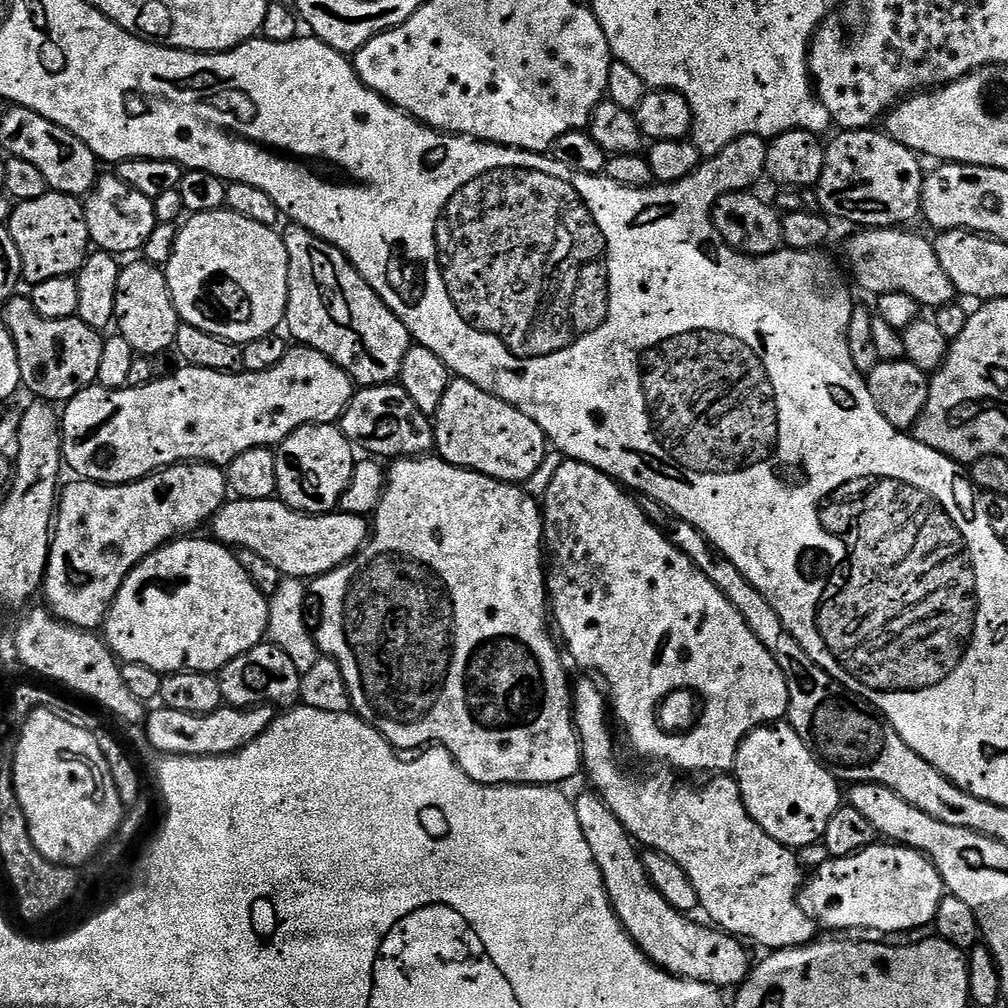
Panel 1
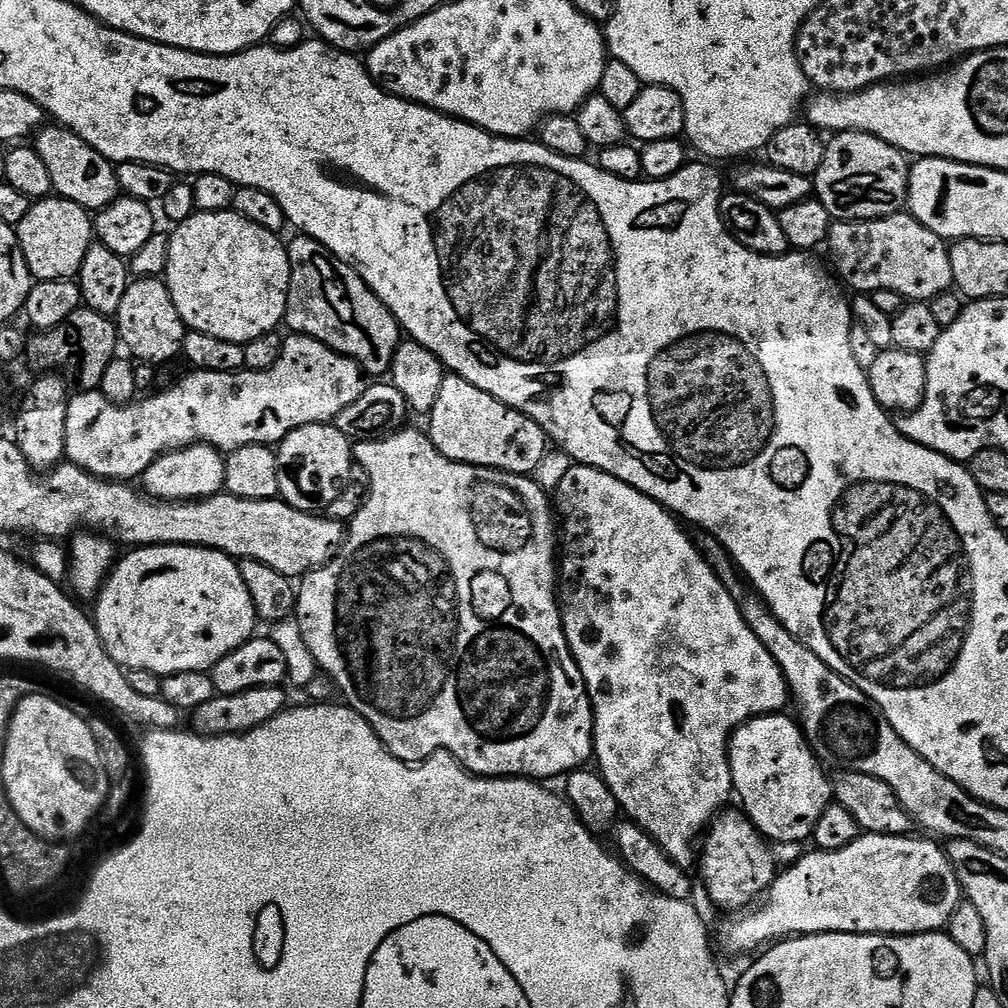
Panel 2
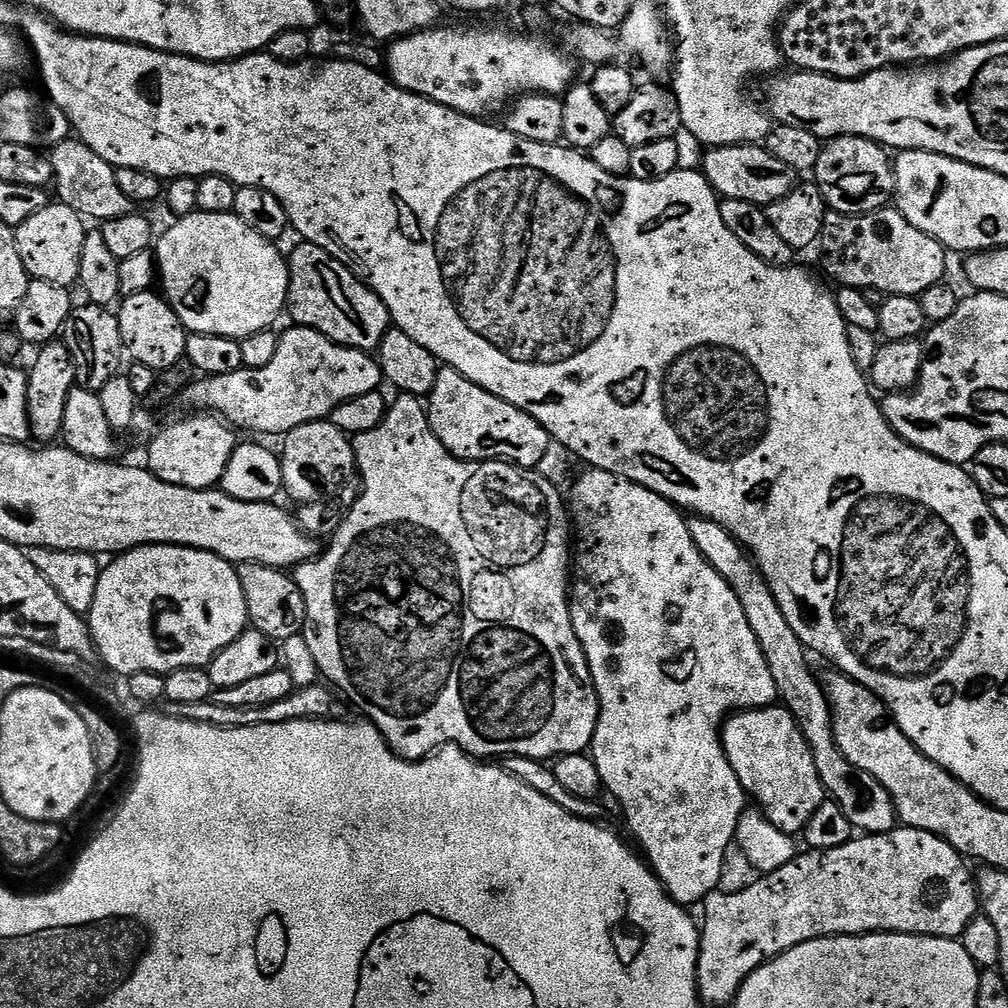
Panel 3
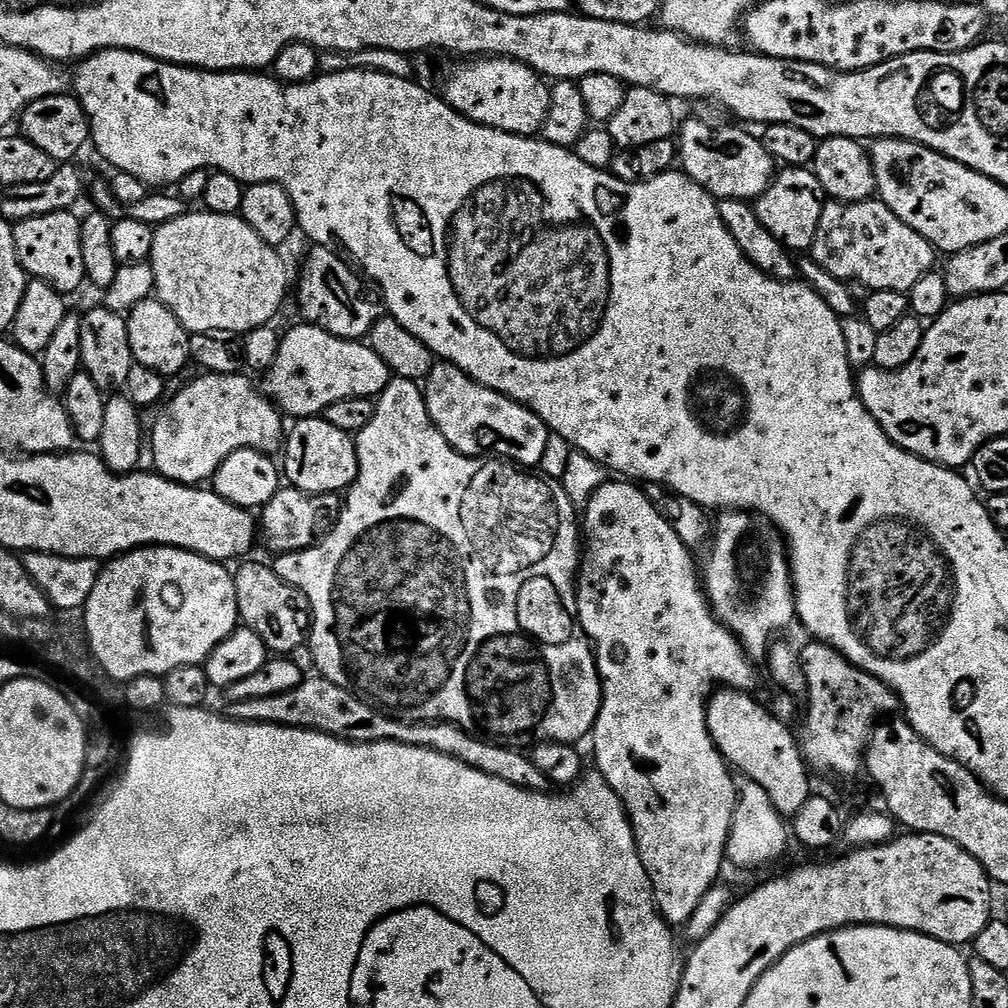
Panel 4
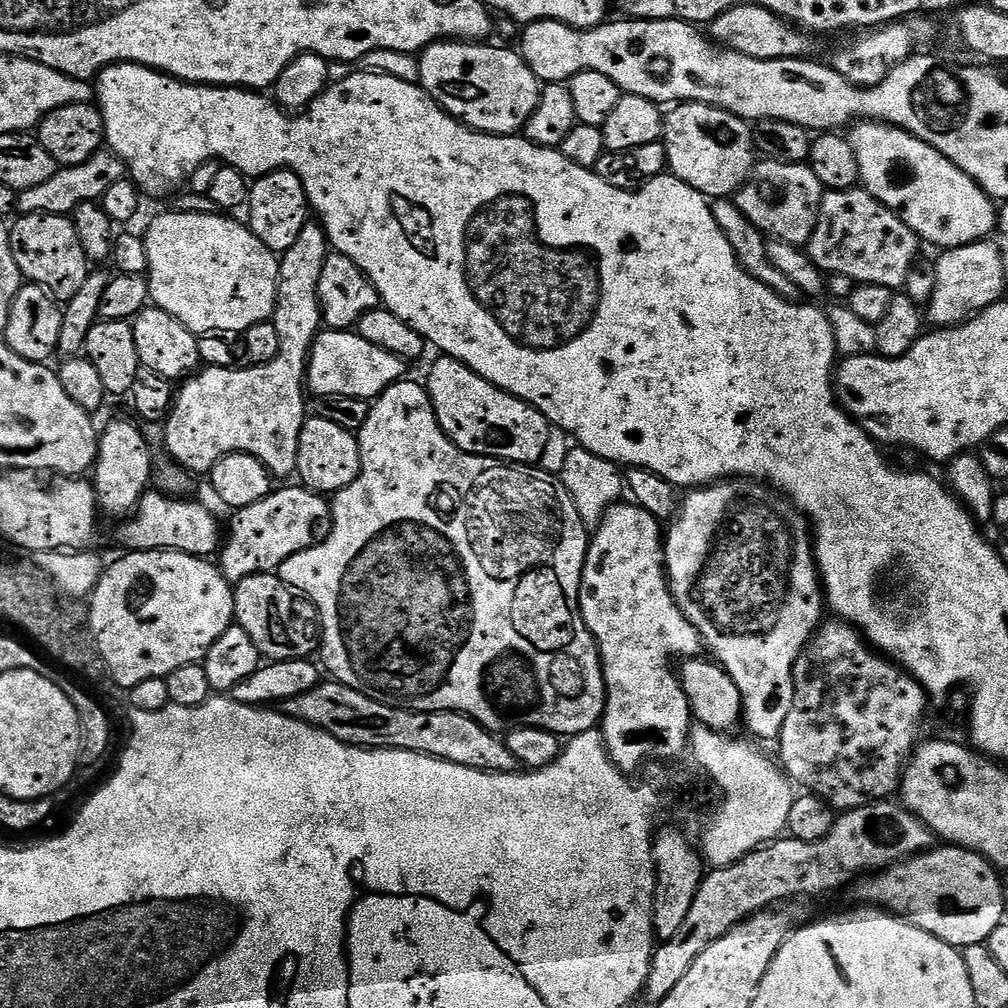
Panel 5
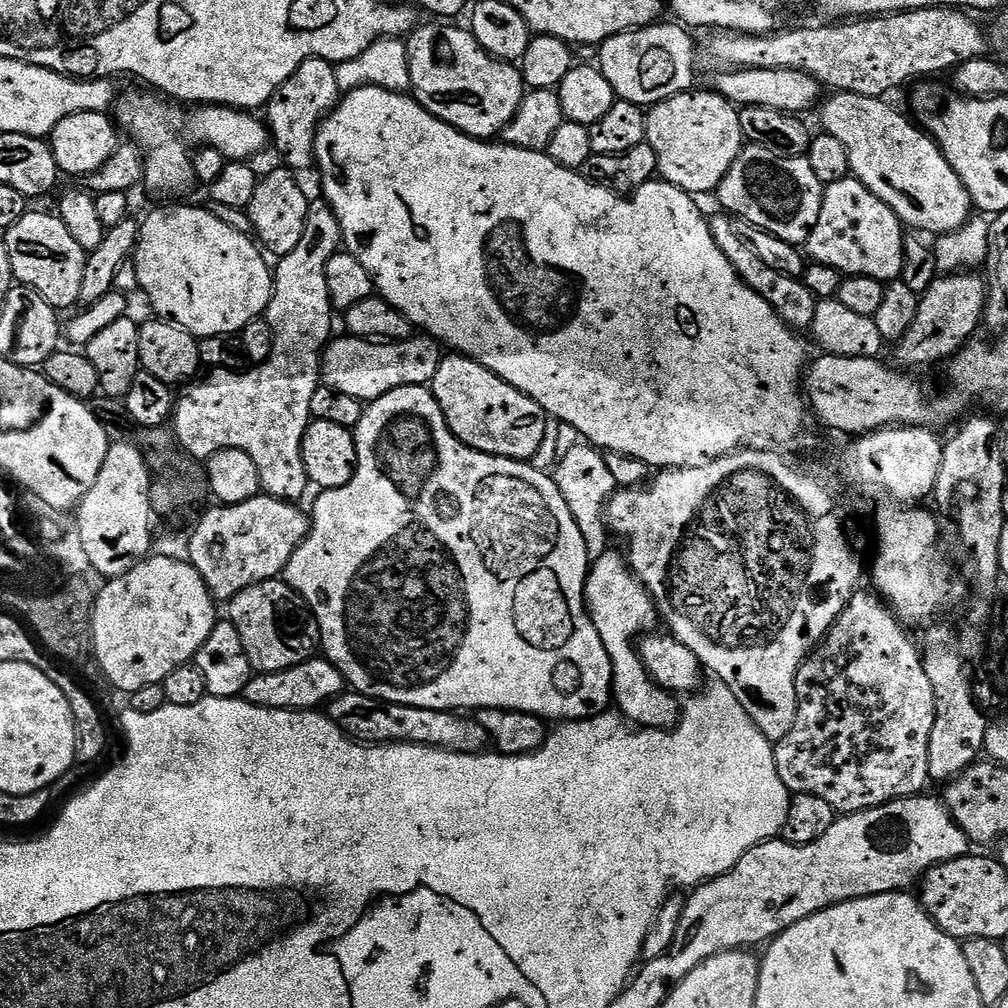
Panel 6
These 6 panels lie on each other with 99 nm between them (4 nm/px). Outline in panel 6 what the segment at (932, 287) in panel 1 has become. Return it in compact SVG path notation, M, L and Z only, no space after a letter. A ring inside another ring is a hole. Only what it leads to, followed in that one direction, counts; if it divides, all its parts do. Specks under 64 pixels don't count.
M849 178L824 189L822 210L806 245L809 261L833 267L845 277L865 276L885 282L900 279L904 262L905 225L860 180Z

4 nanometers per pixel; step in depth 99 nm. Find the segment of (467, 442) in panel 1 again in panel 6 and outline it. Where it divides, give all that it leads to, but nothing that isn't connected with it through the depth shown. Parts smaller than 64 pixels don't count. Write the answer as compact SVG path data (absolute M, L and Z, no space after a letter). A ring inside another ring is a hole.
M448 354L443 357L430 385L432 397L438 402L450 430L467 448L491 456L531 461L542 446L549 416L544 408L522 390L514 390L510 382L502 382L498 374L486 370L468 356Z

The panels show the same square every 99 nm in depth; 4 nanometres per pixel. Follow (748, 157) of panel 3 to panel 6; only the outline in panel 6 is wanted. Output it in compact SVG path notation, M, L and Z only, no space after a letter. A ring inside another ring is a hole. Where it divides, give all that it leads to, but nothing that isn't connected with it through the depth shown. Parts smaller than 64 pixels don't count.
M714 90L700 91L671 96L647 109L646 142L656 155L659 175L689 194L715 193L746 146L737 105Z

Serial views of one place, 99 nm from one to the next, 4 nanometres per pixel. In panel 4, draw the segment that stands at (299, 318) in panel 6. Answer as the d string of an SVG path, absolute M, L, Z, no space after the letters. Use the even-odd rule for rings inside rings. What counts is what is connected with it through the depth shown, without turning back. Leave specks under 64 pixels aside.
M200 374L193 384L186 385L172 401L170 400L163 405L164 413L157 418L152 432L150 428L153 464L151 467L174 484L203 485L205 482L211 481L212 477L216 475L218 466L222 466L222 462L226 462L226 458L230 458L230 454L243 448L253 448L255 452L265 454L276 454L281 451L282 445L285 443L285 417L257 385L255 388L244 377L244 374L235 376Z

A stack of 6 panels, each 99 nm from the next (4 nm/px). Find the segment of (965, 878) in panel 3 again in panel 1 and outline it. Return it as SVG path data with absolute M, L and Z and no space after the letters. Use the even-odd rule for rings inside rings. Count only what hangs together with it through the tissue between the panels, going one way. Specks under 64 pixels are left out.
M877 842L852 856L837 856L825 861L813 876L811 873L806 884L807 907L823 927L825 924L828 928L865 928L868 932L912 932L927 924L928 927L935 925L938 906L946 889L938 870L924 853L902 844Z

